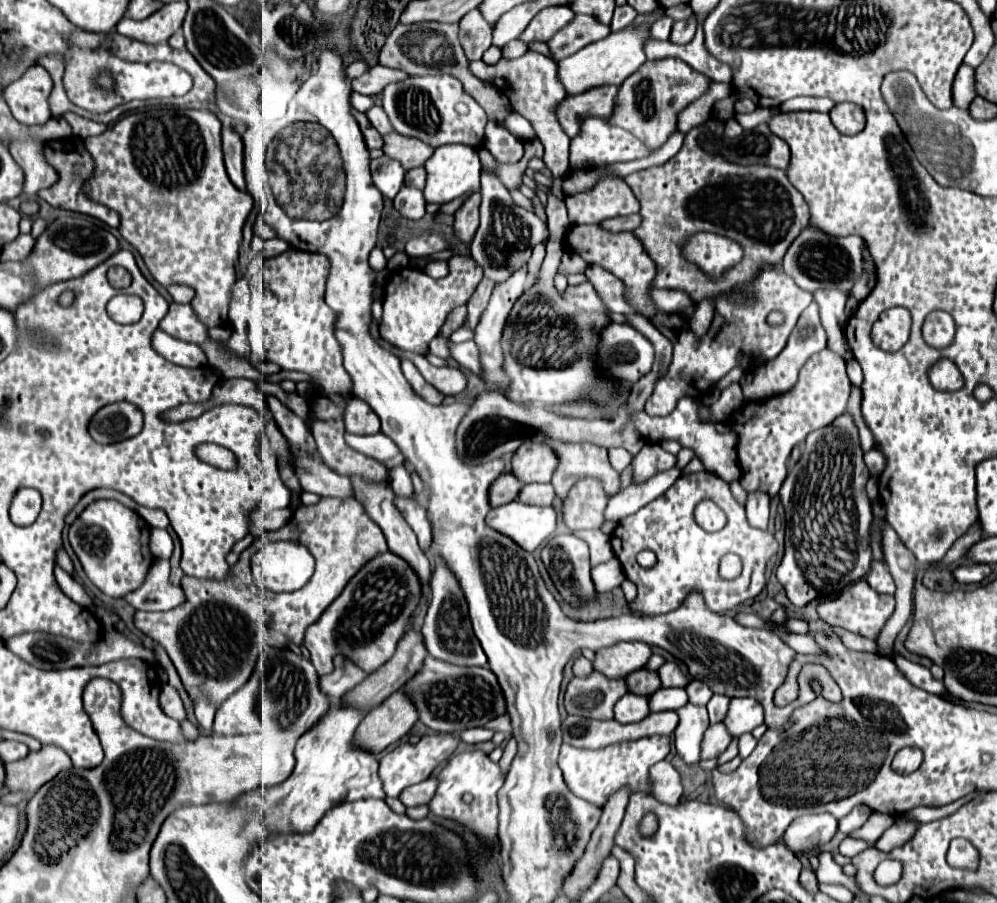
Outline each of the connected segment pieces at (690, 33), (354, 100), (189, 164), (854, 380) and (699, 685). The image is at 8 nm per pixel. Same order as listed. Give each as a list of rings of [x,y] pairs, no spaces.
[[[695,15],[689,21],[677,21],[671,31],[671,43],[677,43],[677,45],[691,43],[695,37],[695,27],[697,27]]]
[[[353,93],[351,95],[351,105],[353,105],[353,109],[365,113],[369,109],[369,105],[375,105],[375,101],[373,101],[373,97],[365,97],[361,93]]]
[[[151,107],[125,115],[97,137],[87,137],[85,147],[95,159],[95,177],[85,183],[89,197],[121,215],[121,235],[141,253],[155,281],[163,287],[191,287],[195,291],[191,307],[197,319],[205,327],[225,327],[229,323],[229,305],[237,281],[241,229],[253,209],[253,197],[229,183],[221,151],[221,121],[203,109],[181,111],[175,107]]]
[[[855,359],[847,361],[846,371],[852,385],[860,387],[863,383],[863,372],[859,363]]]
[[[691,679],[689,685],[685,687],[685,691],[689,693],[689,701],[693,705],[707,705],[707,701],[713,697],[713,691],[709,689],[709,685],[705,681],[697,681],[697,679]]]

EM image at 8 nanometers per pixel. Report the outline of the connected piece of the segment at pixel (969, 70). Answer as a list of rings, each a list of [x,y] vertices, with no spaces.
[[[961,65],[957,75],[955,75],[955,83],[953,83],[953,101],[957,107],[961,109],[969,109],[969,105],[973,103],[973,99],[977,97],[975,91],[975,69],[969,65]]]

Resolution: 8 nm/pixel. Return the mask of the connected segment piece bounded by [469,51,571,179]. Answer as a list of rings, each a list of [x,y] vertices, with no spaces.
[[[527,51],[523,57],[515,59],[515,61],[507,61],[501,59],[497,65],[485,65],[483,61],[471,61],[469,63],[471,73],[487,83],[493,83],[497,89],[505,91],[505,95],[511,101],[511,107],[521,113],[523,117],[527,117],[535,131],[537,137],[543,144],[544,155],[543,161],[547,165],[547,169],[553,173],[555,179],[561,179],[563,173],[569,171],[569,145],[571,139],[561,131],[555,115],[553,115],[553,107],[557,103],[561,103],[565,99],[565,87],[557,75],[557,63],[541,53],[535,51]]]

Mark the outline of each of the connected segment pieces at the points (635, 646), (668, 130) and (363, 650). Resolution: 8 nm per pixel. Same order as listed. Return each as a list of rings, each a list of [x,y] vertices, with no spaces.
[[[641,641],[617,643],[613,647],[605,647],[595,653],[593,669],[605,673],[609,679],[625,677],[647,665],[651,657],[651,645]]]
[[[669,57],[669,59],[659,59],[659,61],[645,61],[619,87],[617,111],[611,121],[635,133],[649,149],[657,151],[675,131],[677,113],[683,111],[691,101],[705,95],[711,89],[711,83],[713,79],[695,71],[681,59]]]
[[[385,551],[367,561],[351,577],[343,593],[305,633],[303,647],[311,653],[311,663],[318,675],[333,672],[335,655],[343,655],[365,673],[375,673],[393,655],[397,641],[405,633],[405,627],[411,623],[421,601],[421,579],[405,559]]]

